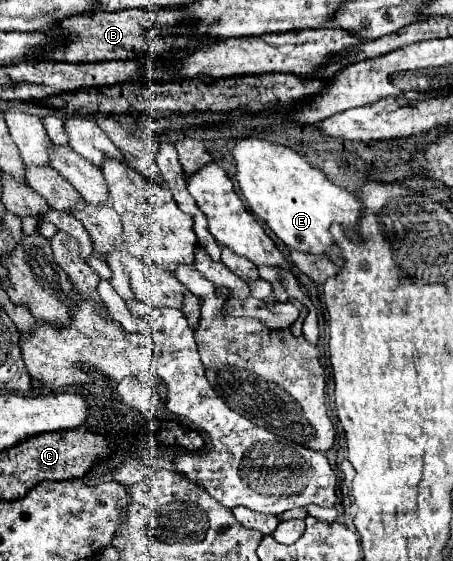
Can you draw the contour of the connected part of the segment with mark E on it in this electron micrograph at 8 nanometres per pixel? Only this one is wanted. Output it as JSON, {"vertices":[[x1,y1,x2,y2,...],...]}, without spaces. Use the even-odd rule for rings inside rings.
{"vertices":[[246,136,236,140,232,156,236,162,236,180,250,210,262,218,288,248,326,254,326,248,334,244,330,236,332,222,350,230,356,228,362,208,358,198,328,182,322,170,314,170,304,156,292,148,276,146,266,138]]}

